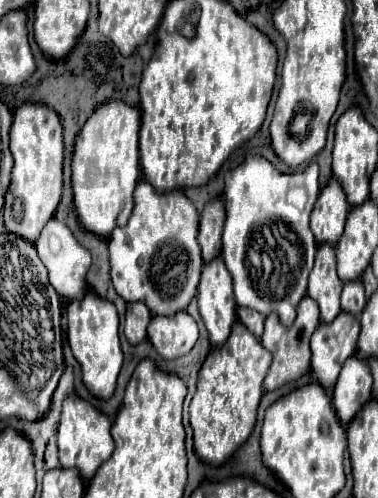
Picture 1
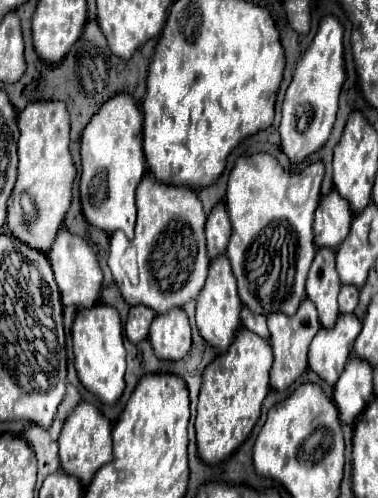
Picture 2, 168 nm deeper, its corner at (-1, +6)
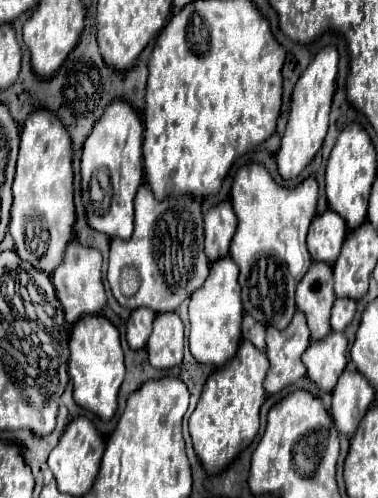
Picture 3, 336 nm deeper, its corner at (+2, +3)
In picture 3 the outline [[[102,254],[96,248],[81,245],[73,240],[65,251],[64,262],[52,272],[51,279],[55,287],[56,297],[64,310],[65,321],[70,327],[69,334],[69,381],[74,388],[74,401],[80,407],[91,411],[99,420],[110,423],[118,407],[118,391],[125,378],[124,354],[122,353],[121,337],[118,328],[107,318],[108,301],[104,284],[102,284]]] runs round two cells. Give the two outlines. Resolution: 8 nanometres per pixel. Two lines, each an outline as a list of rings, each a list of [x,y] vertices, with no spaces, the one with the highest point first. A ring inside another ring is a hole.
[[[73,240],[65,251],[64,262],[52,272],[51,279],[56,297],[64,310],[65,321],[69,326],[77,323],[85,315],[104,313],[108,301],[102,284],[102,254],[96,248],[81,245]]]
[[[106,313],[85,315],[70,327],[68,374],[74,388],[74,401],[107,423],[114,421],[118,391],[125,378],[120,341],[119,330]]]

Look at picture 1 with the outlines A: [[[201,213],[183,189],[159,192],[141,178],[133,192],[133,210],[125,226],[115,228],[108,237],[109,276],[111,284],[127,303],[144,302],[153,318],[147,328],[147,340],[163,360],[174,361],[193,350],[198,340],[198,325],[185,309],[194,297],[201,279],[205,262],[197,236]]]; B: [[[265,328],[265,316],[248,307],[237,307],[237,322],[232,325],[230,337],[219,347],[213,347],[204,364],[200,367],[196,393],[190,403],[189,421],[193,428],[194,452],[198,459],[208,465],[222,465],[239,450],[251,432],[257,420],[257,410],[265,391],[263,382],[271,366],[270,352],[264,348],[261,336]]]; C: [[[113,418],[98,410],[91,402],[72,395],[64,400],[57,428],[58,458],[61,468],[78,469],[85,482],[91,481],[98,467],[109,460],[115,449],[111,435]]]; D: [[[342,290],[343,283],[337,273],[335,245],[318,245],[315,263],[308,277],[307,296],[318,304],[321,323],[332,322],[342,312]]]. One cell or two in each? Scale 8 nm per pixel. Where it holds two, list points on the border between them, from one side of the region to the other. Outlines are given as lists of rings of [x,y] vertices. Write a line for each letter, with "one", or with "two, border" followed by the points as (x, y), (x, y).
A: two, border (184, 311), (180, 310), (171, 315), (153, 316)
B: two, border (237, 321), (249, 330), (260, 339)
C: one
D: one

